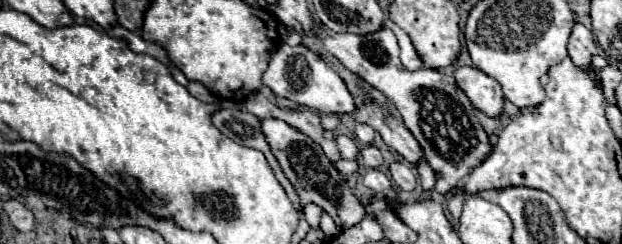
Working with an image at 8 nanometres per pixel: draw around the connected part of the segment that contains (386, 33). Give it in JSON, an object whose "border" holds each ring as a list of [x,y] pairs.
{"border":[[[321,25],[317,35],[331,55],[335,55],[349,71],[357,73],[369,85],[385,93],[387,99],[395,105],[405,127],[419,141],[433,171],[441,173],[435,183],[435,191],[445,195],[491,153],[489,137],[475,117],[469,97],[465,97],[465,93],[459,89],[453,75],[445,75],[427,67],[407,71],[399,59],[399,45],[391,29],[381,29],[371,35],[353,35],[333,33]]]}

